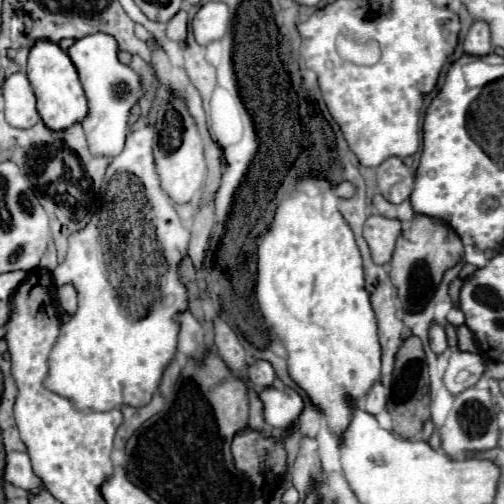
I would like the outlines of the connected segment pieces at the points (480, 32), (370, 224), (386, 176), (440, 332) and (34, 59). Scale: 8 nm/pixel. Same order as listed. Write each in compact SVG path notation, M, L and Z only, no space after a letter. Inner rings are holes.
M481 20L473 22L467 38L465 38L465 44L463 44L463 50L465 54L471 54L471 56L485 56L489 54L493 48L491 48L491 36L489 36L489 26Z
M373 214L373 216L367 218L363 236L365 236L365 240L371 248L375 264L383 266L391 260L395 240L397 240L399 234L401 234L401 222L399 220L385 218L385 216L379 216L379 214Z
M391 156L377 168L377 188L389 202L401 204L413 190L413 172L401 158Z
M433 324L429 330L429 340L431 340L431 350L435 354L443 354L447 350L447 338L445 338L445 330L439 324Z
M41 38L31 46L27 58L27 78L37 96L37 110L47 128L63 130L75 122L81 122L87 116L87 98L83 94L77 70L67 52L59 48L59 44Z

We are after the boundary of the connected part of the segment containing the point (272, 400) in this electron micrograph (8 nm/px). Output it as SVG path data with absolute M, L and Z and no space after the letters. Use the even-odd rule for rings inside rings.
M265 388L259 398L265 406L265 422L273 430L289 432L303 412L301 396L291 388Z

